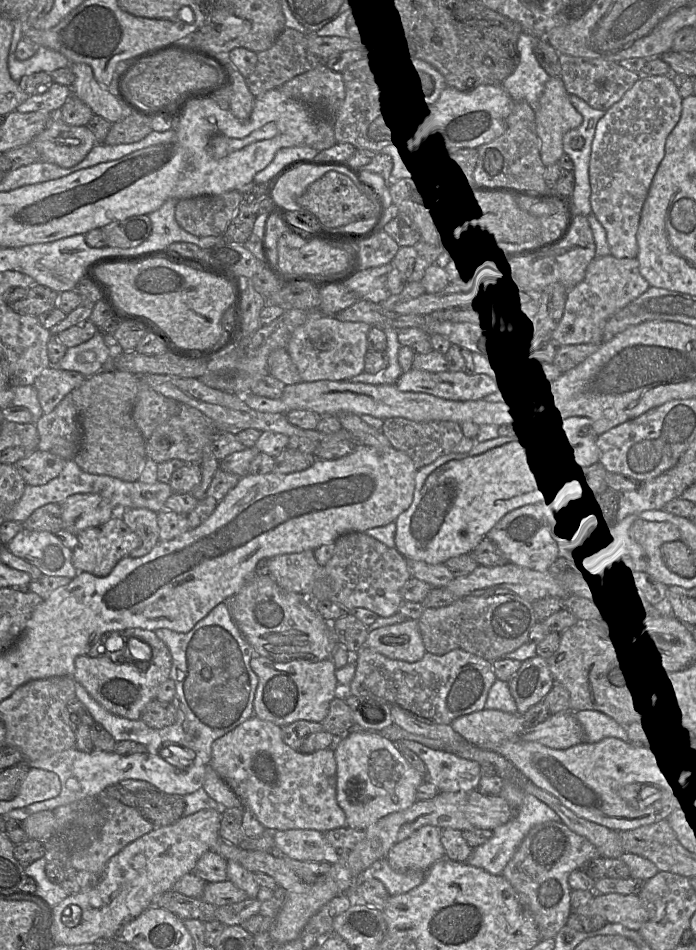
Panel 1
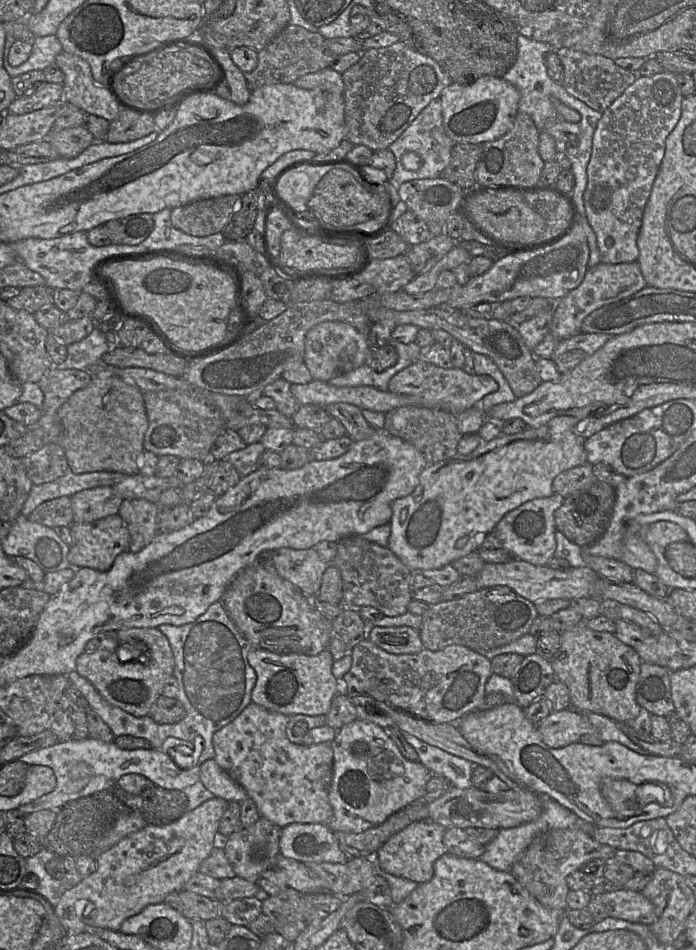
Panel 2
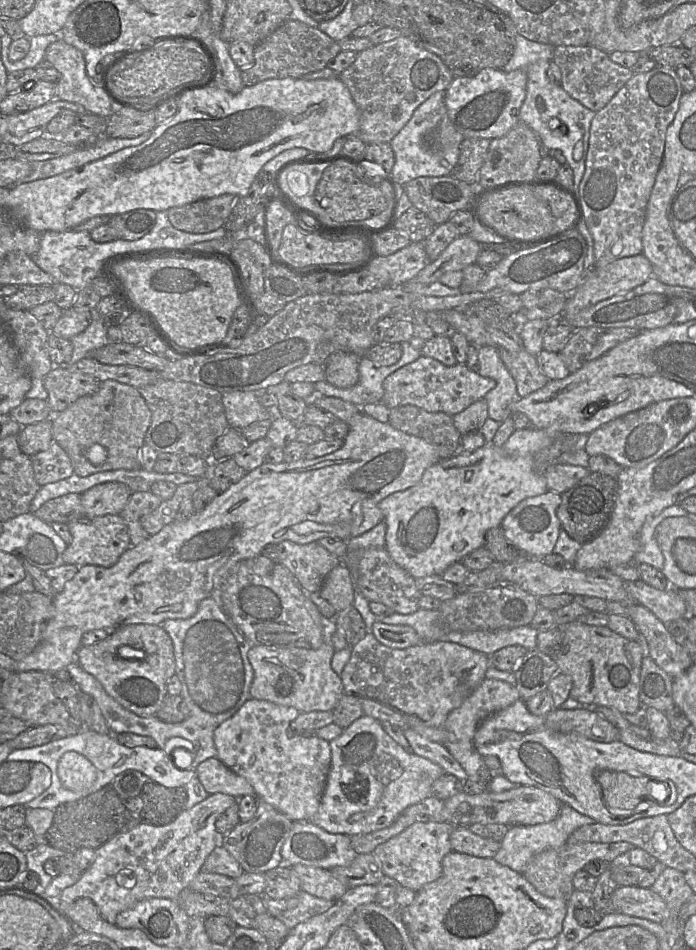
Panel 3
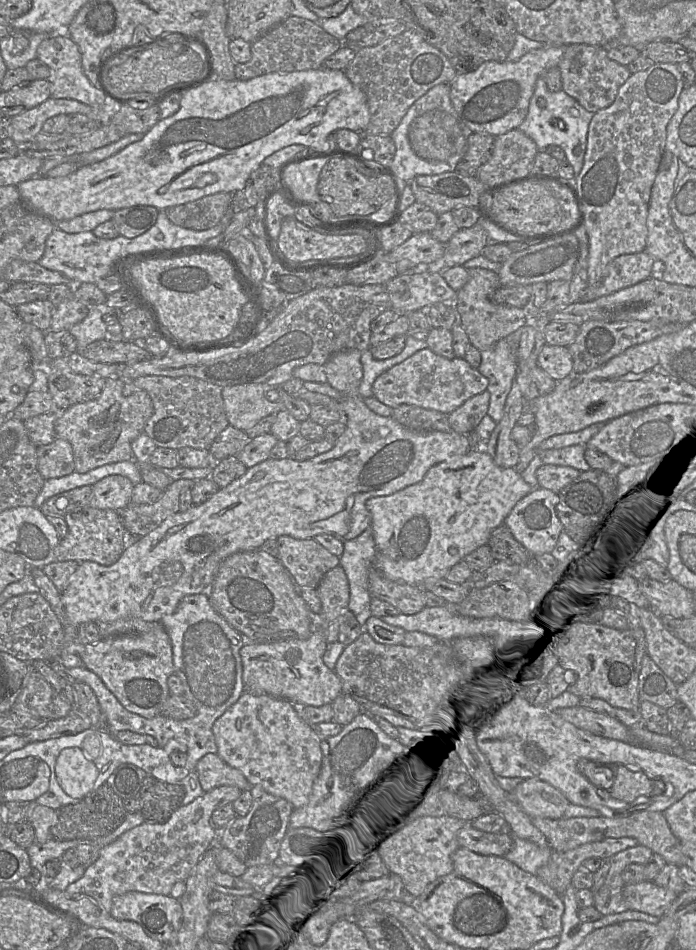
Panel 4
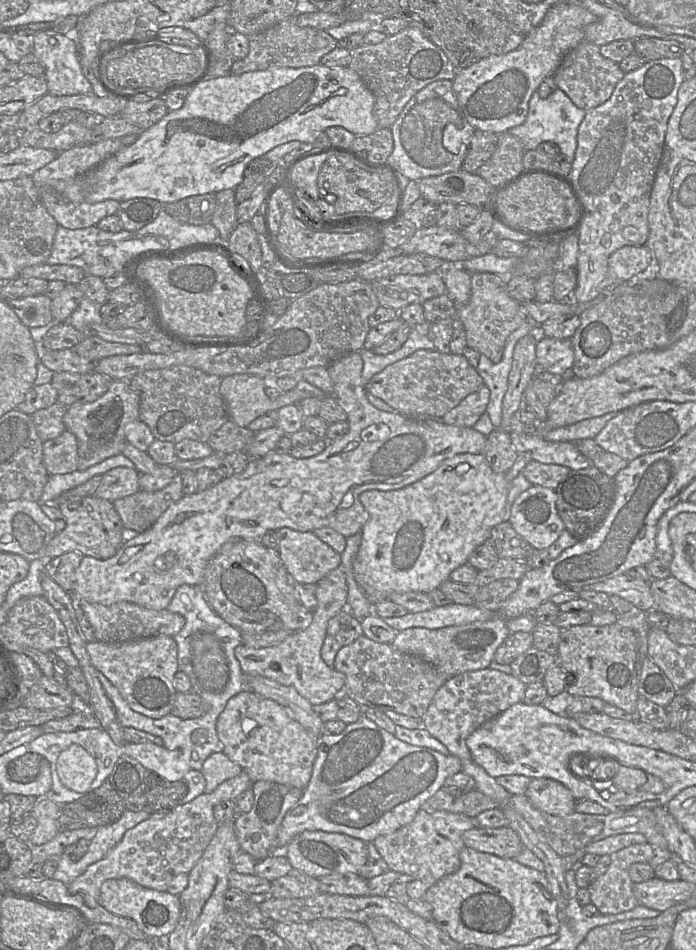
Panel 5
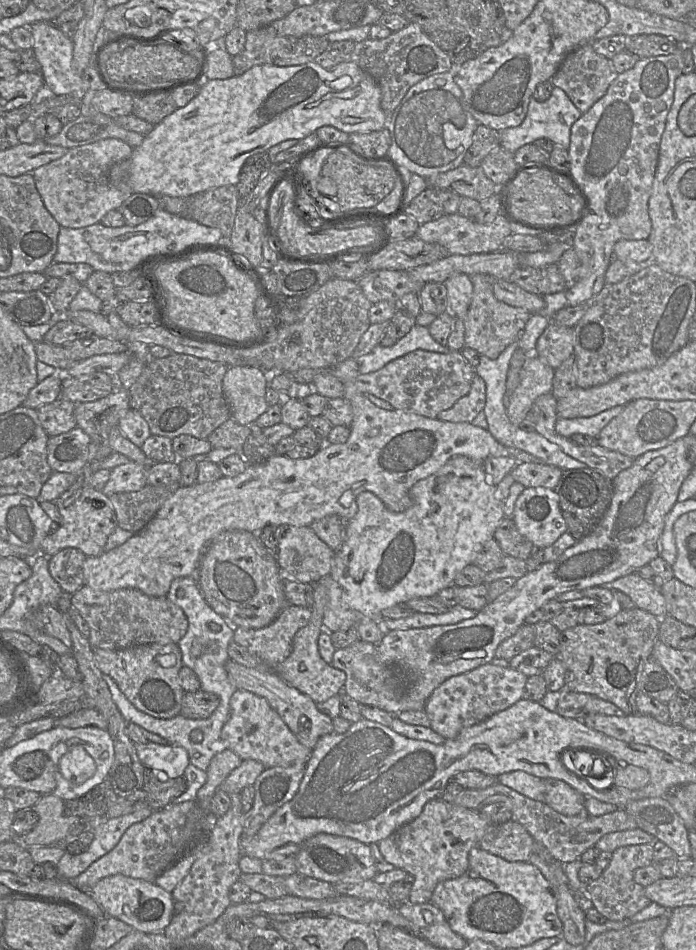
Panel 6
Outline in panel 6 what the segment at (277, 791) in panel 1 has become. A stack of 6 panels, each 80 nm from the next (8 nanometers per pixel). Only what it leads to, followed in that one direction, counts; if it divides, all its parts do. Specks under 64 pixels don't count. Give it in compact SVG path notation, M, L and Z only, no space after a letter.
M237 689L230 699L230 715L222 728L221 738L227 749L231 749L242 760L257 760L265 766L265 769L276 766L288 767L293 764L306 764L312 753L312 749L302 745L297 740L286 723L264 697L242 689Z

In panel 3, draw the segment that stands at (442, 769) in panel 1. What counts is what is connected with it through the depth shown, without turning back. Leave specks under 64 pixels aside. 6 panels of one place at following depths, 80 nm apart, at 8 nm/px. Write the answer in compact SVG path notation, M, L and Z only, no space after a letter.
M409 727L402 731L414 754L438 764L446 774L456 776L461 782L468 779L466 771L444 745L428 740Z

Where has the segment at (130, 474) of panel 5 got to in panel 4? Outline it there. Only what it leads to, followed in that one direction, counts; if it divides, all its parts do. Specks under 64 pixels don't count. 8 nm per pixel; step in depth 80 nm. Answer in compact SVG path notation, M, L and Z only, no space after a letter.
M106 476L92 485L89 505L98 509L121 511L130 503L134 486L125 476Z

